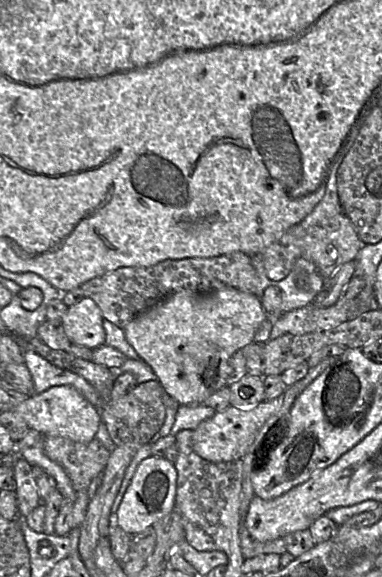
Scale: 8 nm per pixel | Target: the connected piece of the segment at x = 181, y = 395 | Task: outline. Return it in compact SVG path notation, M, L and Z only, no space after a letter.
M226 287L208 295L190 290L172 293L141 312L124 327L128 343L156 374L163 389L180 405L200 405L227 385L230 358L243 347L255 342L254 337L267 315L260 299L252 293Z

